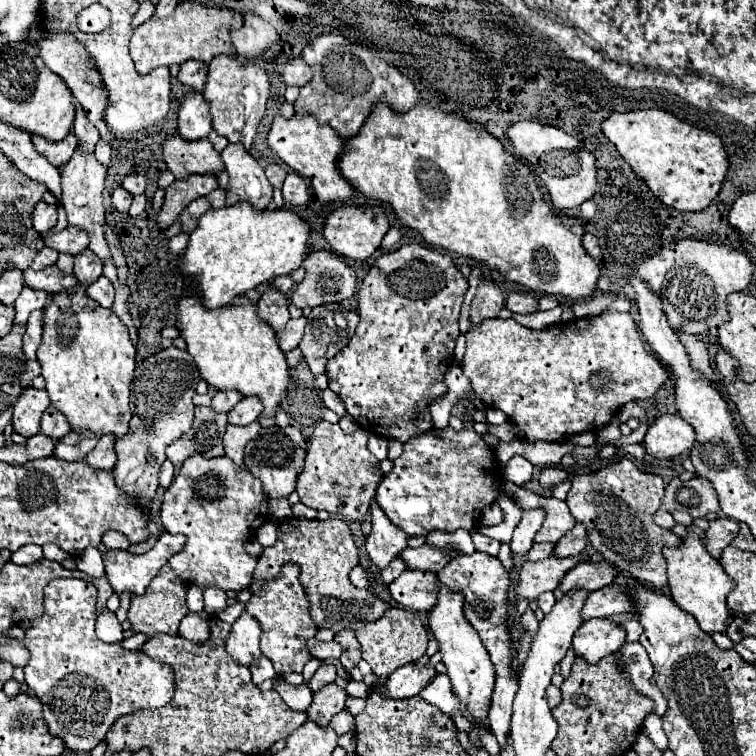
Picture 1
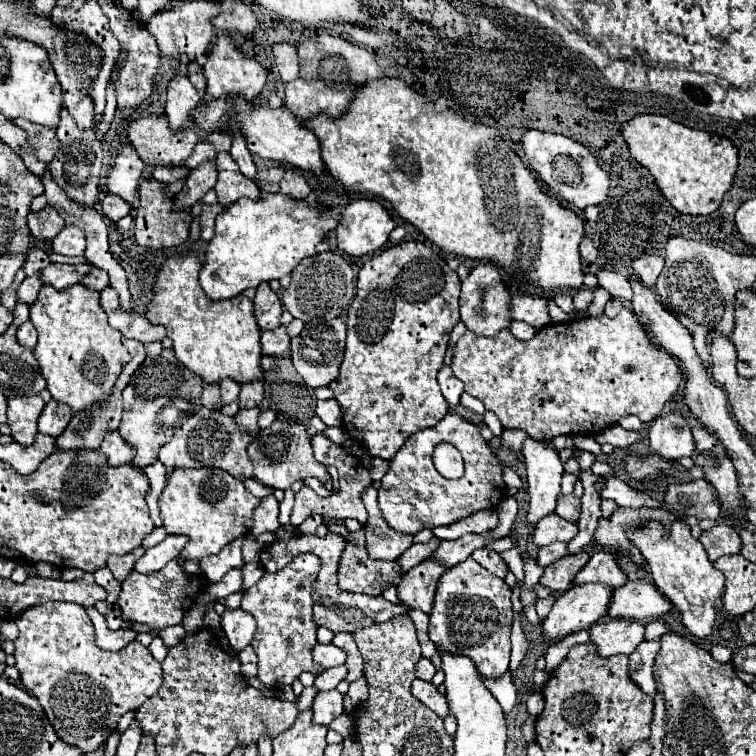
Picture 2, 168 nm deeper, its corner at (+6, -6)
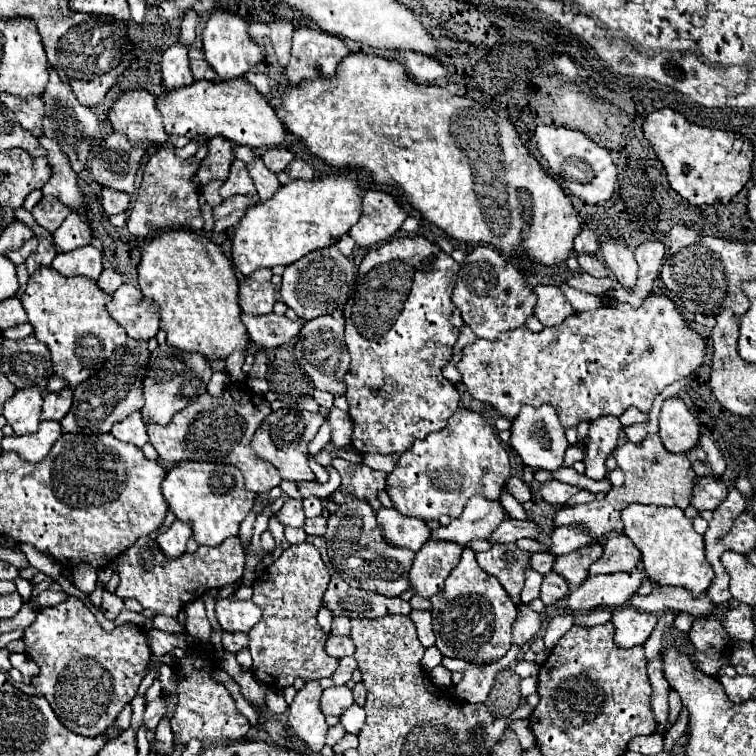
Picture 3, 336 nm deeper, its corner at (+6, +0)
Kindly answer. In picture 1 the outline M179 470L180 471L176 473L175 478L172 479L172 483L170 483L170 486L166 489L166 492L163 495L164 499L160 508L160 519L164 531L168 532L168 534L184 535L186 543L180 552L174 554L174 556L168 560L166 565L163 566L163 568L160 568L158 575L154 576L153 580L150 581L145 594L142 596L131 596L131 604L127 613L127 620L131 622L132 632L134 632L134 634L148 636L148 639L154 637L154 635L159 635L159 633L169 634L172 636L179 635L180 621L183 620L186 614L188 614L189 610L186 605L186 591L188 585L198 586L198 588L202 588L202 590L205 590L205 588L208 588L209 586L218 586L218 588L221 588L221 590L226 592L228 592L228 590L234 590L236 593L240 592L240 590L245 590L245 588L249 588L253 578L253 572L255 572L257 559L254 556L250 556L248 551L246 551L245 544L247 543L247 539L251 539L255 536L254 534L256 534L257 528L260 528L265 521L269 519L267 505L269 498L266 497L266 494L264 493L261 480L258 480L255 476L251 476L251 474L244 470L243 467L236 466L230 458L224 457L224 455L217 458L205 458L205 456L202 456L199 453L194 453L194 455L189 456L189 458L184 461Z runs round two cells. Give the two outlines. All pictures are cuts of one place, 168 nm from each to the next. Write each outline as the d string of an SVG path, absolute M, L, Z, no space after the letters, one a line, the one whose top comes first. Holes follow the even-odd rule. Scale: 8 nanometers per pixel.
M194 453L184 461L179 470L163 495L160 519L164 531L168 534L184 535L186 543L180 552L168 560L167 564L186 586L198 586L202 590L209 586L218 586L226 592L234 590L236 593L249 588L257 559L250 556L245 544L247 539L255 536L257 528L269 519L267 505L269 498L264 493L261 480L251 476L243 467L236 466L230 458L224 455L217 458L205 458L199 453Z
M166 563L160 568L158 575L150 581L145 594L142 596L131 596L131 604L127 613L127 620L131 622L132 632L134 634L145 635L149 638L159 633L169 634L172 636L179 635L179 624L184 616L188 614L186 605L187 586L179 576L175 574Z

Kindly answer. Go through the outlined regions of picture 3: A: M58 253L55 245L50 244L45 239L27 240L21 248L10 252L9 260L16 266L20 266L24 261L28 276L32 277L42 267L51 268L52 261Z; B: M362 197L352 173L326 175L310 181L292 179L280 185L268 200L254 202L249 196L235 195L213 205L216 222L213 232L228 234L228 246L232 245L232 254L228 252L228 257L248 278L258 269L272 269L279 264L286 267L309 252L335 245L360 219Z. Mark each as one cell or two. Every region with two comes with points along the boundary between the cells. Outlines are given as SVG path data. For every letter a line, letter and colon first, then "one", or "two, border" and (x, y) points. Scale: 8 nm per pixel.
A: two, border (39, 239), (37, 246), (24, 260)
B: two, border (254, 202), (244, 210), (238, 221), (226, 232)

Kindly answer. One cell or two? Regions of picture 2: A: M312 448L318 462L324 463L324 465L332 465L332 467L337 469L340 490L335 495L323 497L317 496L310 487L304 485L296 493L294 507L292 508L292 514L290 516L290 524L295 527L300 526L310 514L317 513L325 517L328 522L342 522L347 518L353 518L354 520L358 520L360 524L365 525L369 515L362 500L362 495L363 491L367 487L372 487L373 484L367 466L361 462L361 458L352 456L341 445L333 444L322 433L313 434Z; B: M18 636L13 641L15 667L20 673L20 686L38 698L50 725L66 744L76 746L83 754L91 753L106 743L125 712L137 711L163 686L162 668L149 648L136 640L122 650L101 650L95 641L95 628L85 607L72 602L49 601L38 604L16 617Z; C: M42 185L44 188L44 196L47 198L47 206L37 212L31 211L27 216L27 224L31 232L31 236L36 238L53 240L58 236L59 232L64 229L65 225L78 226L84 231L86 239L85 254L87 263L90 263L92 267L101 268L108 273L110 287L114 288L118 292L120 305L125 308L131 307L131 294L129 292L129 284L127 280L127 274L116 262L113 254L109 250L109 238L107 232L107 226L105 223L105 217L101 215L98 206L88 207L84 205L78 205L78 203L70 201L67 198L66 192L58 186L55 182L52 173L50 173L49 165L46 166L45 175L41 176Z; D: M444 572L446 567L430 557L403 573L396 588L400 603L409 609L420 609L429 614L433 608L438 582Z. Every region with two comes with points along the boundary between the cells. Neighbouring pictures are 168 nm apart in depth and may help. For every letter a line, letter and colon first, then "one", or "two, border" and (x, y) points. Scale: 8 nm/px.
A: one
B: one
C: two, border (47, 205), (51, 205), (57, 211), (65, 224)
D: one

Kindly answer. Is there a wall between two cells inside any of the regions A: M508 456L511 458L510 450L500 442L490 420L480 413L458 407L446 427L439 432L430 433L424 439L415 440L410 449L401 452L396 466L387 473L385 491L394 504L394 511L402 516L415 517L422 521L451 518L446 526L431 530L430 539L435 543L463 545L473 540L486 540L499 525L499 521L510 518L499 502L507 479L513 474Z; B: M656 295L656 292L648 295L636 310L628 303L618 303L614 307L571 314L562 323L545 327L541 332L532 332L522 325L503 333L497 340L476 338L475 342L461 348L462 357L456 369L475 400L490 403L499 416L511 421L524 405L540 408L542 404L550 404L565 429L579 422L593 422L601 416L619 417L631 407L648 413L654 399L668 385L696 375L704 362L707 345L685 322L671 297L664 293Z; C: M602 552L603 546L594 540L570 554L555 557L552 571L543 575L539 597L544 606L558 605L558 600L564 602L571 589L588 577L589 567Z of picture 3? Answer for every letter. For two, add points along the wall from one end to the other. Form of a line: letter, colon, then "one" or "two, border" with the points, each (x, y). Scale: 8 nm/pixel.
A: two, border (498, 501), (486, 499), (482, 495), (474, 495), (465, 504), (462, 511), (451, 519)
B: one
C: two, border (551, 571), (558, 573), (572, 587)

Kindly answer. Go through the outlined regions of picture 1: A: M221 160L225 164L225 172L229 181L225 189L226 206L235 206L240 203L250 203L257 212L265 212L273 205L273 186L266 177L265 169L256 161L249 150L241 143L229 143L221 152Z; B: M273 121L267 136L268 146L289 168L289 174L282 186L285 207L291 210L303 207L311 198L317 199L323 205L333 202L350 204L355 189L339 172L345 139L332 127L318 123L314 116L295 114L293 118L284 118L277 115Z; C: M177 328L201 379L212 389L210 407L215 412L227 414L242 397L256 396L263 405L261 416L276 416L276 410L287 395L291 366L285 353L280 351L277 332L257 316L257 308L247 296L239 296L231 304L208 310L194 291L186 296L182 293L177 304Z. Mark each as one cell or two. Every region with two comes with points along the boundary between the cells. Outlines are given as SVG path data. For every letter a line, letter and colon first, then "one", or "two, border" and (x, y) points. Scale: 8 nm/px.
A: one
B: two, border (289, 170), (301, 175), (307, 181), (312, 197)
C: two, border (212, 392), (215, 390), (235, 390), (242, 396)

